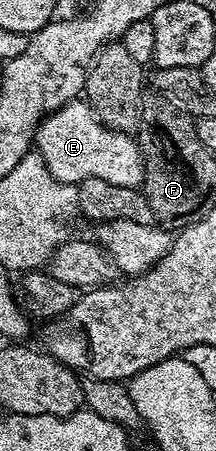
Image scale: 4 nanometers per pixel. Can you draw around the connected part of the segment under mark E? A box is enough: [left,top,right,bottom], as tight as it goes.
[36,99,142,189]

